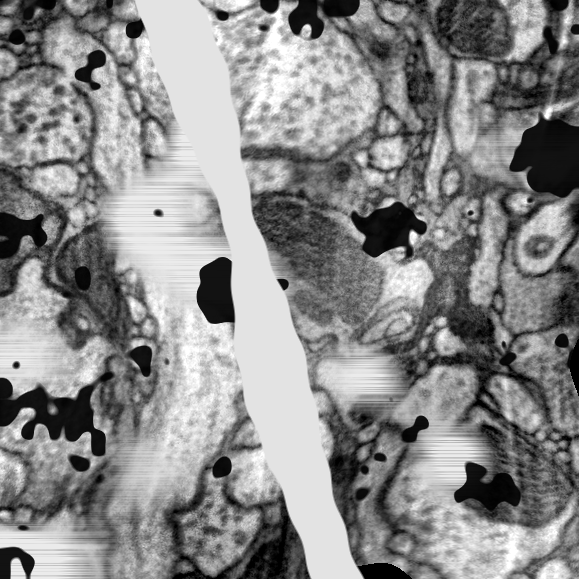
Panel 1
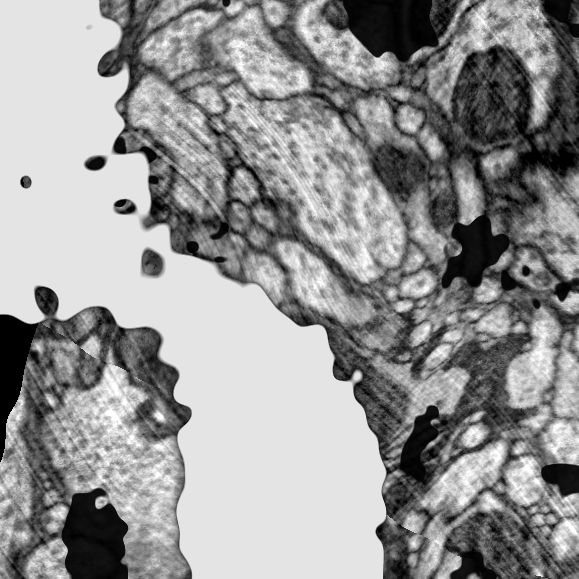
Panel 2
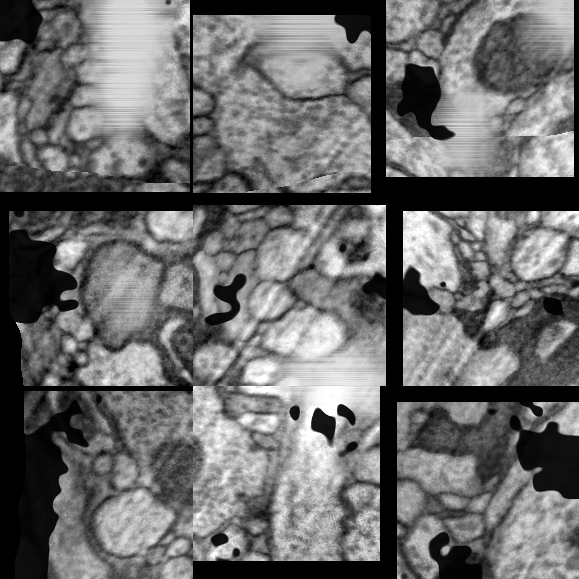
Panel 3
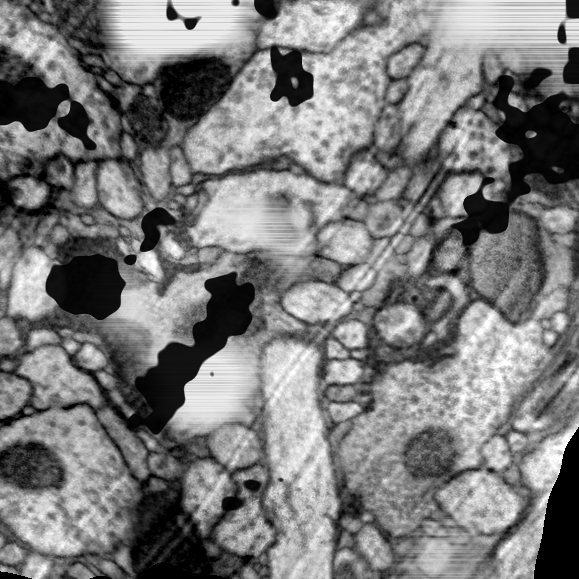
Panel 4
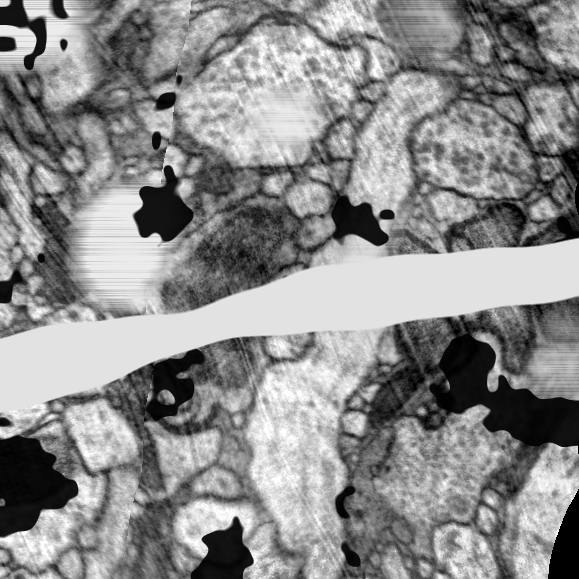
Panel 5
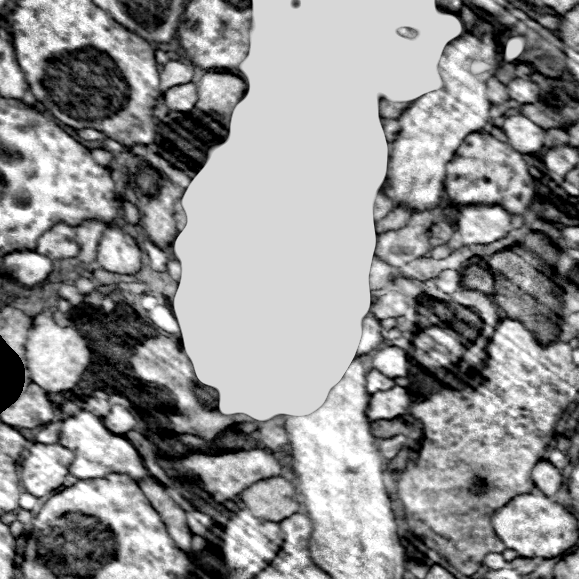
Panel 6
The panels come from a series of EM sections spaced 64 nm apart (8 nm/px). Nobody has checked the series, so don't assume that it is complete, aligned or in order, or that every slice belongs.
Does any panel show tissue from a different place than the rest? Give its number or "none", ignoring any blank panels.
none

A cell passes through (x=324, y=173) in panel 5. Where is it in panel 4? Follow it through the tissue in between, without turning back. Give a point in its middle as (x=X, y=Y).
(x=355, y=210)

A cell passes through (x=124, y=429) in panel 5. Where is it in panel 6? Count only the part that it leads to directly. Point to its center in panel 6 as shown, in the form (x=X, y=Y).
(x=97, y=452)

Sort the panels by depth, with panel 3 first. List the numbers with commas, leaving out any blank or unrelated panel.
3, 4, 6, 2, 1, 5

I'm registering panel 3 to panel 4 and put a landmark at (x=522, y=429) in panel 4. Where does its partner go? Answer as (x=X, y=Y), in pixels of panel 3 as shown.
(x=103, y=447)

